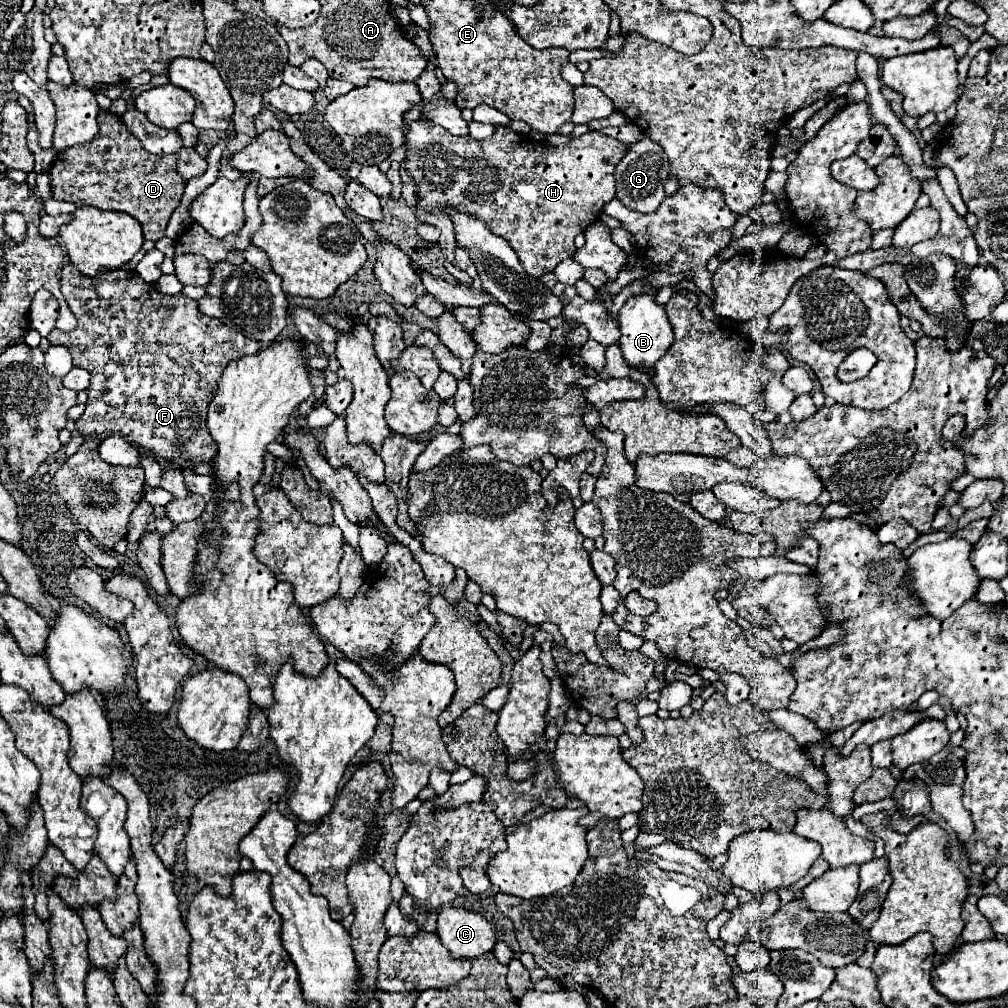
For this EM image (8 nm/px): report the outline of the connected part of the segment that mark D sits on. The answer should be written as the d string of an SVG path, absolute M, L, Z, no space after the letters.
M101 111L99 127L101 129L93 141L85 145L75 145L57 153L49 169L49 183L53 189L53 197L59 201L71 201L77 207L93 205L99 209L113 209L113 211L129 213L141 223L145 239L157 241L165 237L165 227L169 223L169 217L177 209L181 195L185 191L185 181L177 173L177 155L153 155L145 151L141 141L123 125L123 121L115 113Z

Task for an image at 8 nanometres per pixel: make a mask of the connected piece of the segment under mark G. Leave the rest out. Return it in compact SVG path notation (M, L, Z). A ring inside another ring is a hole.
M643 135L641 141L631 145L627 149L627 155L617 163L615 167L615 183L617 183L617 197L619 201L639 213L651 213L659 207L659 203L665 199L663 185L669 175L669 159L663 151L663 147L655 141L651 141L647 135Z

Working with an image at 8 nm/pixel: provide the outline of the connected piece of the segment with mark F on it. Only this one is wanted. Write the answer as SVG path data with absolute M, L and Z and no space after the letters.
M73 263L65 265L63 267L63 273L61 273L61 293L65 297L65 301L69 303L71 311L75 313L77 317L77 327L73 331L59 331L59 329L53 329L47 339L51 345L65 345L71 355L73 355L73 365L75 367L81 367L85 371L91 373L91 383L87 387L87 393L89 393L89 399L85 403L85 413L75 421L75 427L81 435L85 437L97 437L97 435L111 435L111 433L117 433L121 437L125 437L127 441L137 441L137 447L147 453L147 455L153 455L157 461L161 461L163 465L169 465L173 469L193 469L193 465L197 463L213 463L215 457L217 457L217 443L213 441L213 437L209 435L209 429L207 429L207 407L211 403L211 399L215 397L215 389L219 385L219 379L223 375L223 369L227 367L229 361L233 359L239 359L243 355L253 355L261 349L261 343L259 341L253 341L233 329L229 329L227 325L223 325L219 319L215 317L207 317L199 311L197 303L193 299L189 299L187 295L183 293L177 293L177 295L165 295L161 291L157 291L155 285L143 281L135 271L125 271L125 269L113 269L113 271L107 271L99 277L87 277L83 273L77 271L77 267Z

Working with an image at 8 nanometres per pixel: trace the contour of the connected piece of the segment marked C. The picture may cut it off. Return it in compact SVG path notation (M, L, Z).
M443 907L437 917L437 935L453 959L473 959L489 953L497 941L493 925L467 909Z

